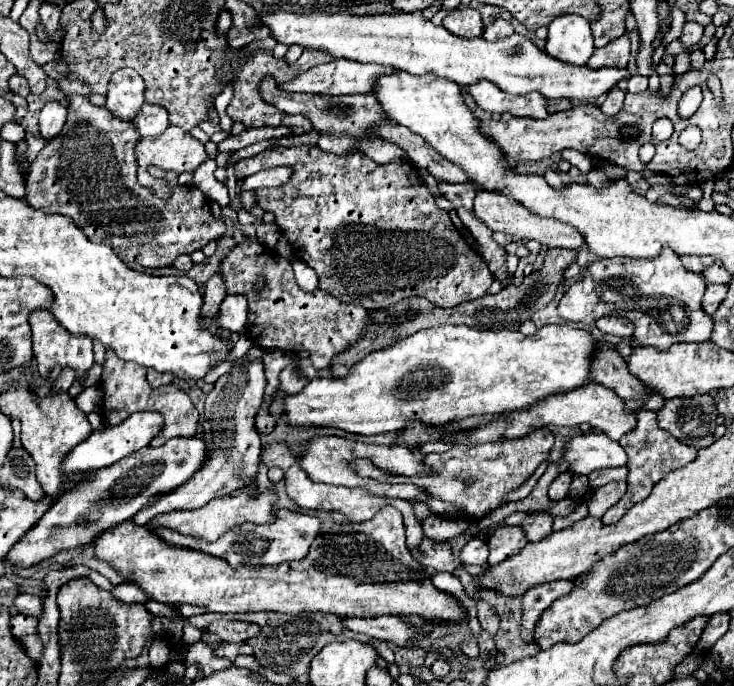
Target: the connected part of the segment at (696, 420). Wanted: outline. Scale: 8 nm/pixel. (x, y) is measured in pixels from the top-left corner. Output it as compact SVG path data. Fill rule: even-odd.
M709 394L665 400L663 408L657 412L659 428L667 430L679 442L699 450L713 444L715 420L717 408Z

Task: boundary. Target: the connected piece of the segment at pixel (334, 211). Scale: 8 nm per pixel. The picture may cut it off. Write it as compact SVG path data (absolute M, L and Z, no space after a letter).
M317 146L271 148L253 158L239 160L235 174L255 174L259 170L289 166L293 170L289 182L279 188L257 188L255 202L259 208L273 212L275 222L293 244L295 258L315 270L319 288L345 304L357 304L365 310L391 306L403 298L425 296L441 308L481 298L493 282L485 260L469 246L469 242L453 226L449 212L435 204L433 194L423 184L417 168L409 160L391 160L377 164L363 152L353 150L345 156L323 152Z

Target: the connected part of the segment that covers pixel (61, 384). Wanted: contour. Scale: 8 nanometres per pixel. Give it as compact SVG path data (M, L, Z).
M65 368L65 370L59 374L59 378L55 380L53 388L55 388L55 390L69 390L71 384L73 384L73 378L75 378L75 374L73 374L69 368Z

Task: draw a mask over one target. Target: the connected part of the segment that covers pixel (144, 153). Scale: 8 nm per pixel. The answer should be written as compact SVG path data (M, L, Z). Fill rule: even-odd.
M171 124L167 132L159 136L139 138L139 144L135 144L135 158L141 174L147 172L147 166L159 166L181 174L195 172L195 168L207 158L207 152L197 138Z

